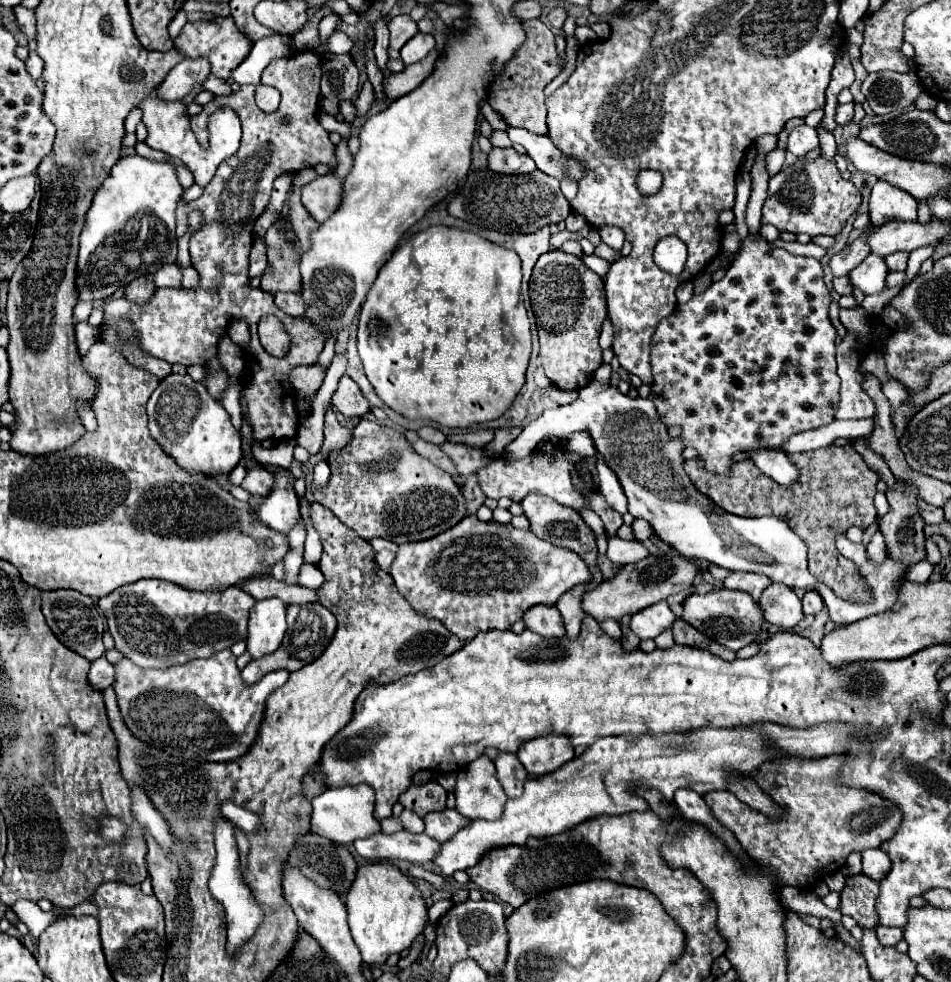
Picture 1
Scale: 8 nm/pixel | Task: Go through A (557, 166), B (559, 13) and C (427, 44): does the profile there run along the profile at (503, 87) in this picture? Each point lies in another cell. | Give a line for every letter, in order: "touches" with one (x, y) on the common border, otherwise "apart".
A: touches (528, 130)
B: touches (551, 27)
C: apart

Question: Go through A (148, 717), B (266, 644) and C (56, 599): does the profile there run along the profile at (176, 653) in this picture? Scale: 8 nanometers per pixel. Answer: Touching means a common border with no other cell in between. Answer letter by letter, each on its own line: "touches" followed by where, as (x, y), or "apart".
A: touches (172, 666)
B: touches (248, 620)
C: touches (101, 612)

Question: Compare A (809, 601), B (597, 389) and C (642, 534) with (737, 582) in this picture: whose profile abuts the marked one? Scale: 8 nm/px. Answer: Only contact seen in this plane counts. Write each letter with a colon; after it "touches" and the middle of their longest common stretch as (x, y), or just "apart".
A: apart
B: touches (754, 572)
C: apart

